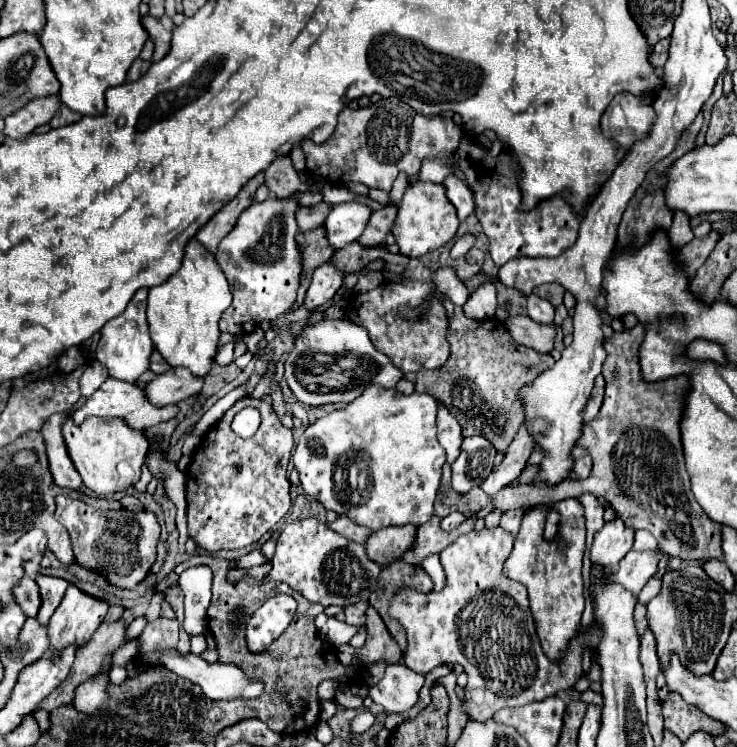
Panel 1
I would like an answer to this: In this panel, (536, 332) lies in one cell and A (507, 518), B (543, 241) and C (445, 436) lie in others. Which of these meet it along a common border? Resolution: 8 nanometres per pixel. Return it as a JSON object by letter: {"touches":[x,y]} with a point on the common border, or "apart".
{"A":"apart","B":"apart","C":"apart"}

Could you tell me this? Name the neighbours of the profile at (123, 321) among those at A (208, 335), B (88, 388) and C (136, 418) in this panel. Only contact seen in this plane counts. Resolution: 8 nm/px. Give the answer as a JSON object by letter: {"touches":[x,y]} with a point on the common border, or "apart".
{"A":{"touches":[147,320]},"B":{"touches":[103,366]},"C":{"touches":[121,380]}}

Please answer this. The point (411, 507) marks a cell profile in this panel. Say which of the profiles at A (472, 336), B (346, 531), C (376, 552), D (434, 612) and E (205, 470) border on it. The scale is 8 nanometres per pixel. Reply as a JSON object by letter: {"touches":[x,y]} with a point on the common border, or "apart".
{"A":{"touches":[428,394]},"B":{"touches":[356,522]},"C":{"touches":[396,525]},"D":"apart","E":{"touches":[292,451]}}

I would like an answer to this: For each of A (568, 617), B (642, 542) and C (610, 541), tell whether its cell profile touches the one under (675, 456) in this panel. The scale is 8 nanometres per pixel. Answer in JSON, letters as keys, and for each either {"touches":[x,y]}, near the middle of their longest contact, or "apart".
{"A":{"touches":[564,498]},"B":{"touches":[651,534]},"C":{"touches":[625,522]}}

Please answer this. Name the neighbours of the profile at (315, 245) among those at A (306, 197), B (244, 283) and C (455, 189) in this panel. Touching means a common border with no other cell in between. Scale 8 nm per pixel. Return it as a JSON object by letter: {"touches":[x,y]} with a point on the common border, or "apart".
{"A":"apart","B":{"touches":[299,251]},"C":"apart"}

